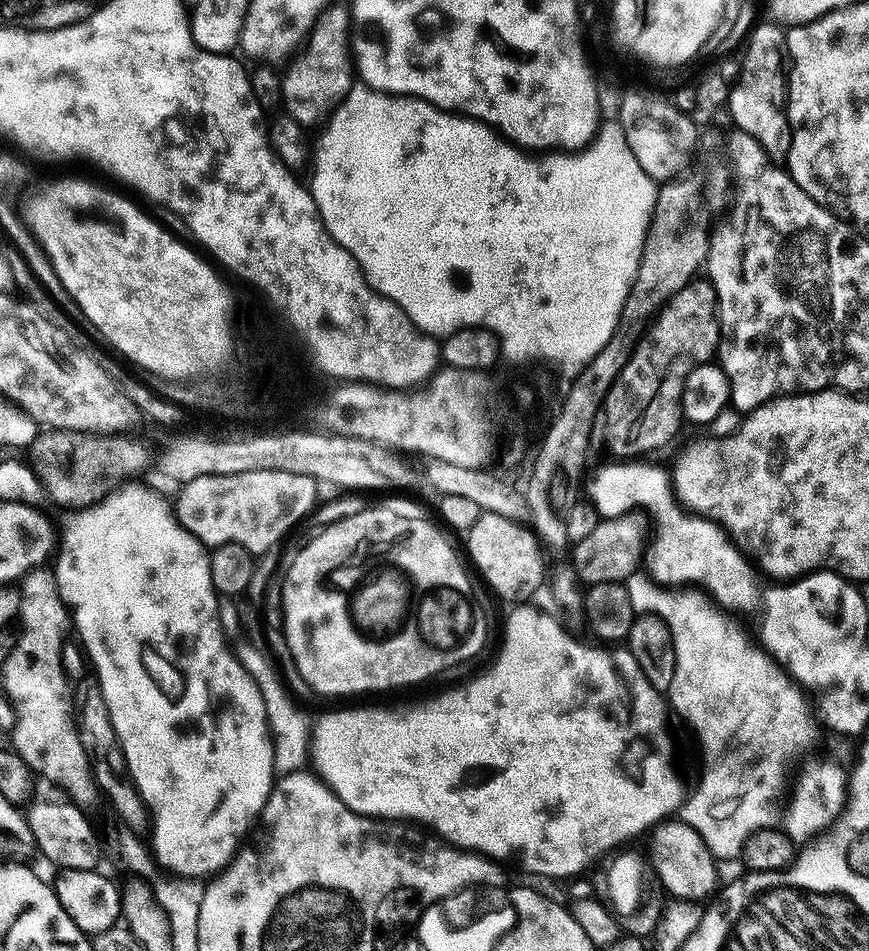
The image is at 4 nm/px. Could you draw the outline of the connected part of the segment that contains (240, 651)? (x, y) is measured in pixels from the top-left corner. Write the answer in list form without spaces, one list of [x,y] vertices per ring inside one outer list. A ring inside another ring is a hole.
[[[224,598],[219,601],[220,627],[224,630],[225,640],[231,642],[230,647],[236,653],[236,661],[247,670],[262,694],[262,702],[268,715],[268,731],[271,733],[273,742],[272,762],[273,765],[278,766],[281,773],[287,774],[297,767],[296,760],[307,761],[309,759],[310,720],[304,717],[303,710],[292,701],[293,693],[282,679],[277,665],[263,651],[260,653],[250,641],[234,640],[236,631],[240,628],[240,616],[236,613],[236,604],[237,601],[232,598]]]

